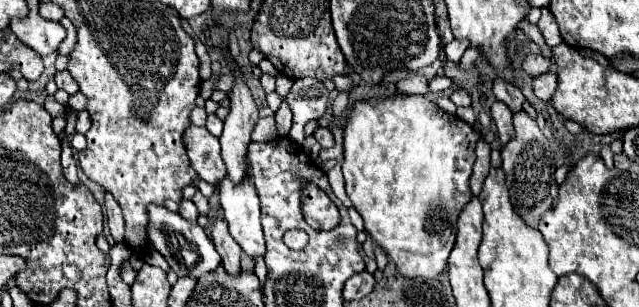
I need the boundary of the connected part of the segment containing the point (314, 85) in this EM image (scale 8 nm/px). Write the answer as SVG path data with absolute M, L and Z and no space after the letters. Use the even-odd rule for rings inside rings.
M297 79L287 93L287 103L293 111L293 129L301 131L303 123L321 119L327 113L329 91L317 79Z

